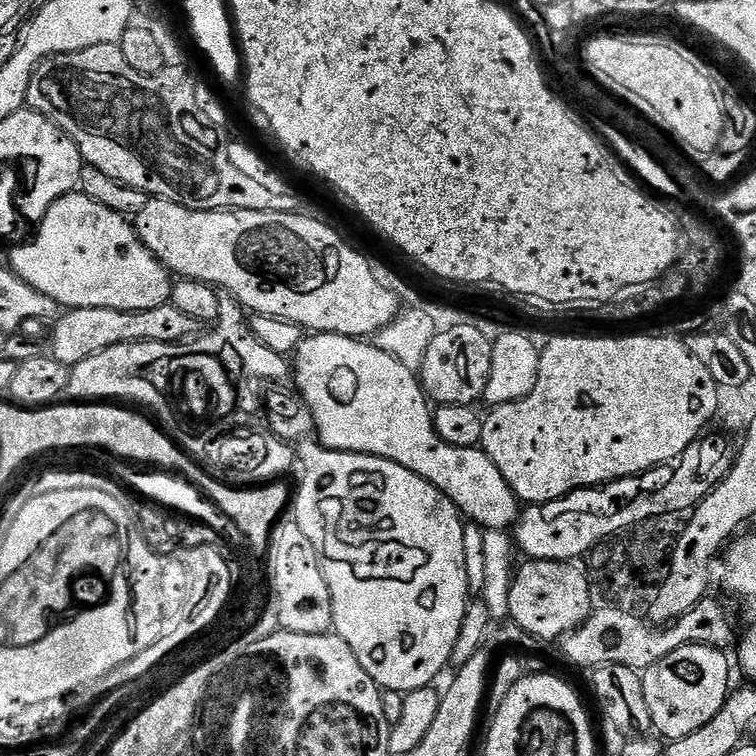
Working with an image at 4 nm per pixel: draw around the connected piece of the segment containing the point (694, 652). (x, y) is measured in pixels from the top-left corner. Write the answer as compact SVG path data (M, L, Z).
M691 644L644 669L642 679L652 727L665 741L681 740L694 734L694 730L702 730L722 710L730 695L728 660L724 656L727 655L721 649Z

